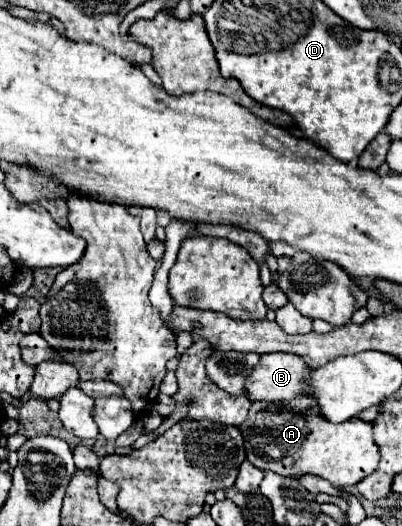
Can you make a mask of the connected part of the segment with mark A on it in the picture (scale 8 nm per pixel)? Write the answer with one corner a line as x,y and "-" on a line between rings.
308,395
294,397
292,401
286,403
252,403
250,415
242,423
240,431
244,435
248,461
262,471
274,471
284,477
298,477
304,473
312,473
330,481
334,487
346,489
356,485
366,475
370,475
374,467
378,467
380,459
380,451
372,435
372,423
362,421
358,417
348,419
344,423
330,423
328,419
322,419
322,415
318,415
318,403
314,403
314,399
310,399

